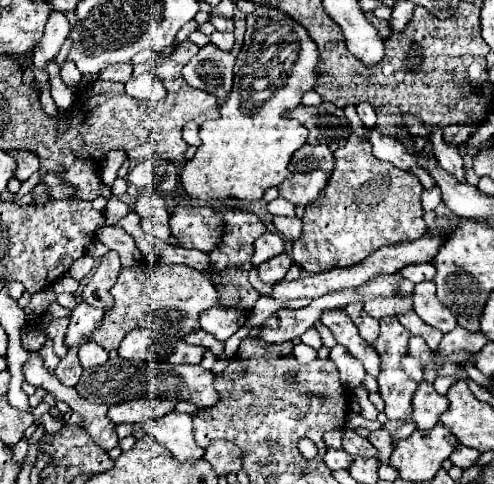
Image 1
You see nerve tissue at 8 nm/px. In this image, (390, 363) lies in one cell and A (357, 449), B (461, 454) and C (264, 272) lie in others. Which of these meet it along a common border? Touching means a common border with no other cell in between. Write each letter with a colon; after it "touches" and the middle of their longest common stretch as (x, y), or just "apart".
A: apart
B: apart
C: apart

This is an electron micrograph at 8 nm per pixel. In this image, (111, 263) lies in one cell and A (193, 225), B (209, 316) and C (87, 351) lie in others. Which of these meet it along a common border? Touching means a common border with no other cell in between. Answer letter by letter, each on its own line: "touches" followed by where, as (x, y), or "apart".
A: apart
B: apart
C: apart

